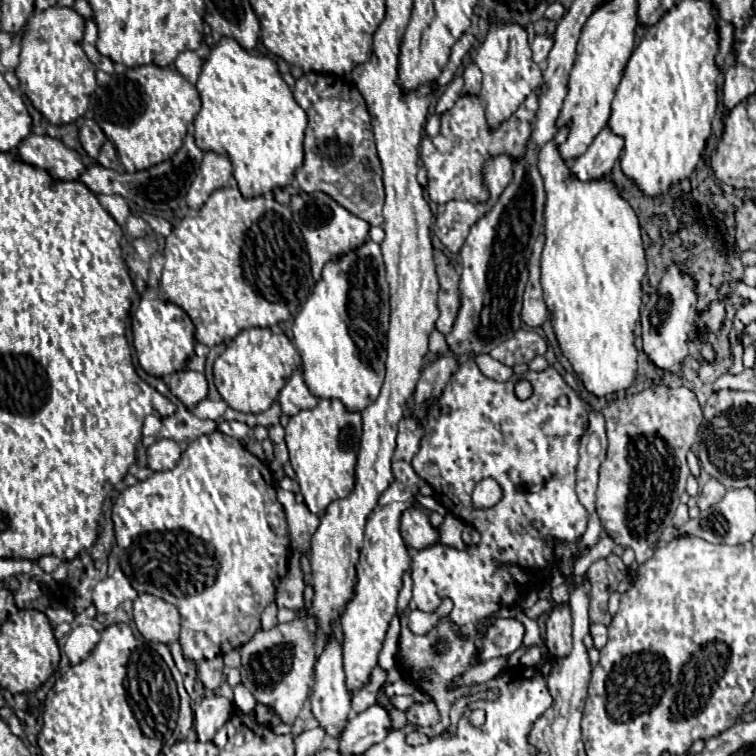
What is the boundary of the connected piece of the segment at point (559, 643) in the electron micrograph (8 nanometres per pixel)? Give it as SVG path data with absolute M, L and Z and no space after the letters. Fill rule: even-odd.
M556 604L546 622L546 646L552 658L568 656L572 650L572 618L568 604Z

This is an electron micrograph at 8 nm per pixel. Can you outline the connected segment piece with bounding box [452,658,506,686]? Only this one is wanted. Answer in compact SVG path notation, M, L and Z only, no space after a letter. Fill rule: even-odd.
M494 658L494 660L488 660L484 664L476 664L472 666L468 672L460 674L460 678L456 678L456 682L452 682L454 686L474 686L474 684L484 684L488 680L492 680L500 670L502 666L506 664L506 658Z

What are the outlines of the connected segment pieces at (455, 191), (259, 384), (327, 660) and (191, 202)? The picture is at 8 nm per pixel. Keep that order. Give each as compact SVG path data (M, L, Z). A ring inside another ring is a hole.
M534 90L506 122L504 136L490 136L482 100L478 96L460 96L454 108L442 114L440 134L434 138L426 136L422 138L420 144L420 158L424 168L428 170L428 186L426 186L428 198L436 204L444 204L448 200L472 200L472 202L488 200L488 192L482 184L482 172L480 172L484 160L504 152L512 158L520 158L530 140L536 110L538 110L538 90Z
M250 328L250 330L240 332L228 344L228 348L216 358L216 362L214 362L214 384L216 384L218 392L222 394L222 398L226 400L226 404L230 408L240 410L240 412L258 414L258 412L268 410L268 406L272 406L272 402L278 398L278 392L284 388L284 382L290 378L292 370L298 370L298 368L302 368L300 354L284 332L276 334L270 328Z
M330 636L330 640L326 642L324 650L320 652L316 666L314 666L314 684L312 684L312 696L310 696L310 706L312 706L312 714L318 720L320 728L324 728L324 732L332 738L340 738L350 712L352 712L352 704L350 704L350 692L346 690L344 684L344 670L342 670L342 648L340 642L336 640L336 636Z
M206 152L204 162L198 168L198 174L196 174L196 178L190 186L190 190L188 190L186 204L190 208L198 210L214 190L228 184L230 176L232 176L230 160L226 156L222 156L222 154Z

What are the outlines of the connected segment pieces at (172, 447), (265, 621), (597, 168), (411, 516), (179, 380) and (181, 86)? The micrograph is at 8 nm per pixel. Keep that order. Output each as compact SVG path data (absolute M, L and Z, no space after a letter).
M158 440L148 448L148 466L152 470L170 470L180 460L180 446L174 440Z
M274 602L272 606L268 606L268 608L262 612L262 628L264 628L264 630L272 630L272 626L278 624L276 614L278 614L278 606L276 606L276 602Z
M604 126L604 130L594 138L588 150L570 162L570 168L574 176L580 180L600 178L612 170L614 162L620 158L622 148L624 148L624 138L612 134L612 130Z
M410 508L402 514L400 530L402 530L404 542L414 550L428 548L432 544L438 544L440 540L438 530L430 524L428 516L420 508Z
M180 370L172 374L170 392L188 408L192 410L198 402L208 396L208 382L204 374L192 370Z
M150 64L140 68L120 68L112 74L112 80L94 94L94 120L108 140L116 144L126 172L146 170L176 154L184 142L188 122L192 122L198 112L198 90L170 66L160 68Z

